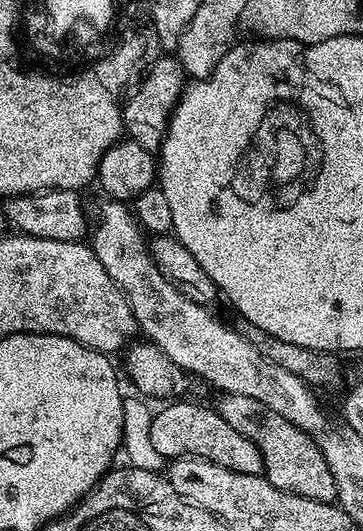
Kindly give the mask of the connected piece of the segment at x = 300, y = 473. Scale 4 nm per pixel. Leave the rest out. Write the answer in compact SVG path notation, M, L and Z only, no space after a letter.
M224 394L219 398L221 400L215 401L214 404L216 413L226 422L230 422L230 426L234 426L238 434L250 438L250 442L258 446L264 463L263 475L268 477L268 481L275 488L323 504L331 504L336 500L334 478L313 437L298 430L298 426L286 422L282 414L274 414L274 410L262 406L262 402L254 402L254 398L246 398L246 394Z

